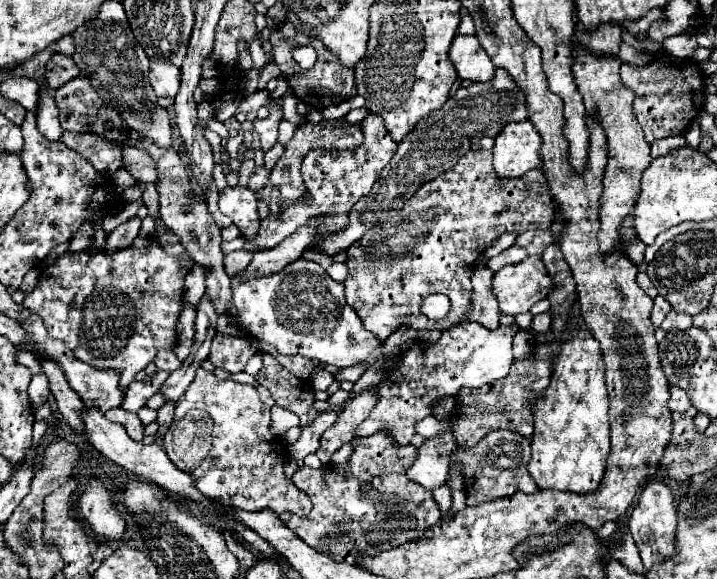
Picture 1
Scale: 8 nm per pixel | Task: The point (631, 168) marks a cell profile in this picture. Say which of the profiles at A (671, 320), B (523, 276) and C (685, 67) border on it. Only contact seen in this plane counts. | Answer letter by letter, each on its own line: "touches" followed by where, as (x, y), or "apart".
A: apart
B: apart
C: touches (632, 105)

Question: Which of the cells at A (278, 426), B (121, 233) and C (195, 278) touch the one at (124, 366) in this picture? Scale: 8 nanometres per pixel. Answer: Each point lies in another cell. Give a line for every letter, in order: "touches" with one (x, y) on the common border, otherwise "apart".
A: apart
B: touches (119, 249)
C: touches (184, 281)

